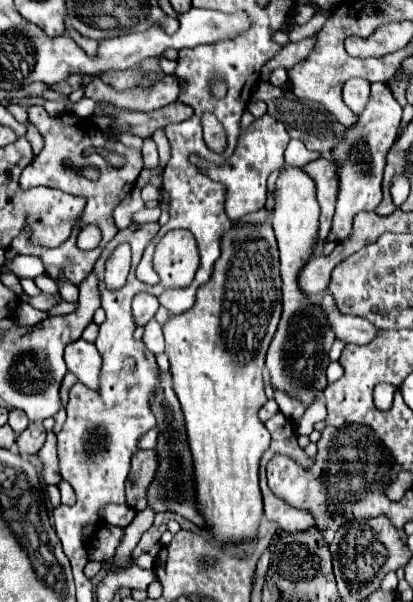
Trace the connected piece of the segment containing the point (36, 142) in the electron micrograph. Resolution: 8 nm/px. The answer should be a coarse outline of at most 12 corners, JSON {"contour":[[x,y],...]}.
{"contour":[[33,125],[27,127],[27,135],[33,153],[41,151],[43,139]]}

